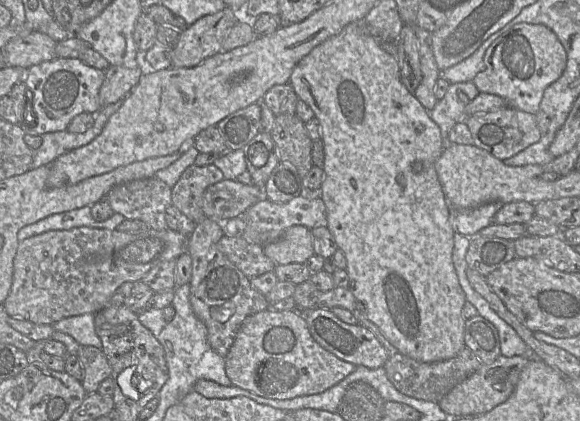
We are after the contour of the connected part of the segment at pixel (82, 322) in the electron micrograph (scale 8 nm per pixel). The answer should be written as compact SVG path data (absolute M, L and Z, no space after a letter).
M95 314L67 317L52 326L54 330L70 335L80 346L94 346L102 350L101 339L95 329Z

